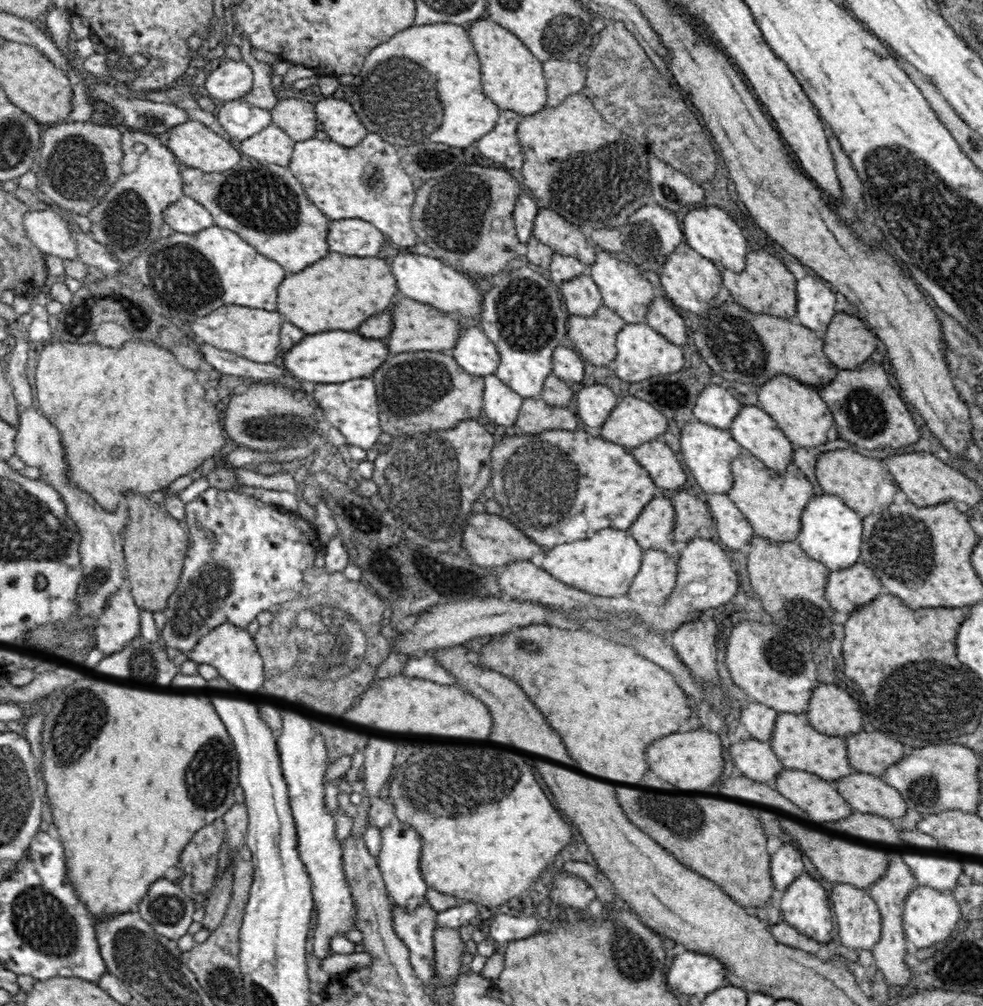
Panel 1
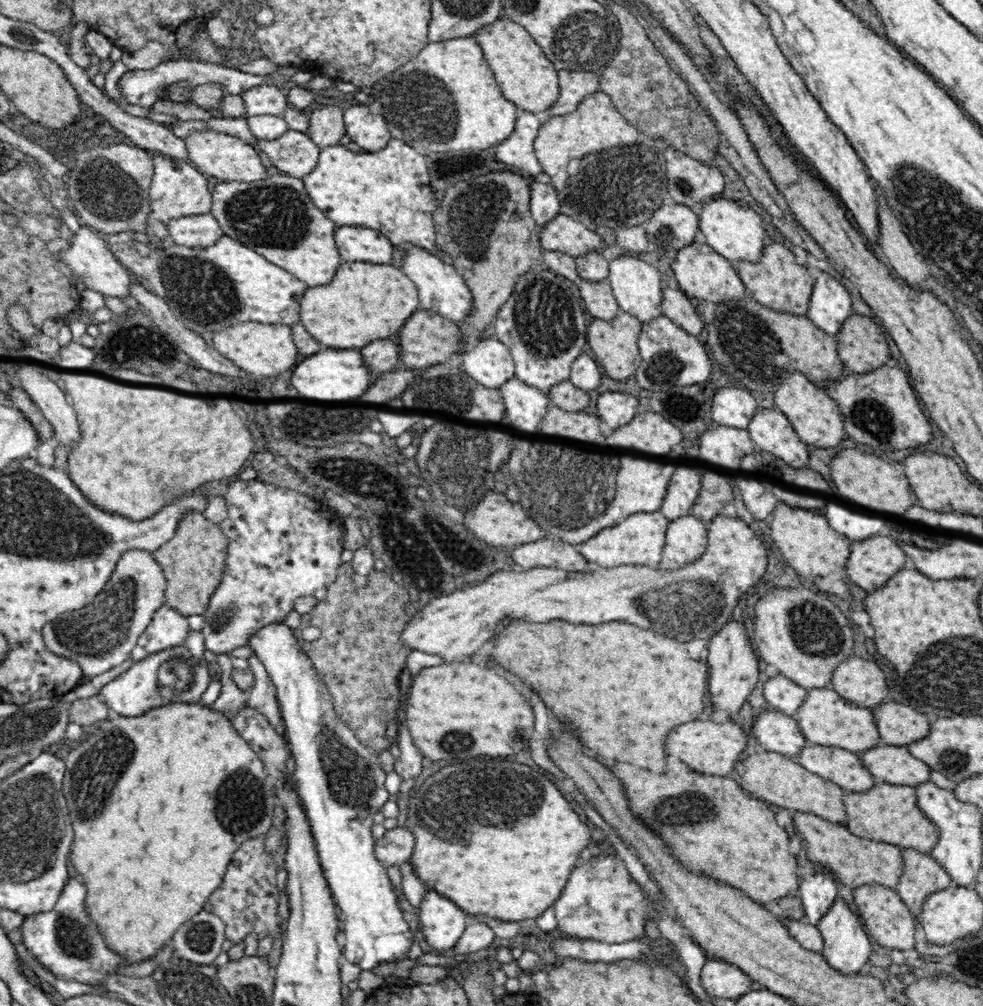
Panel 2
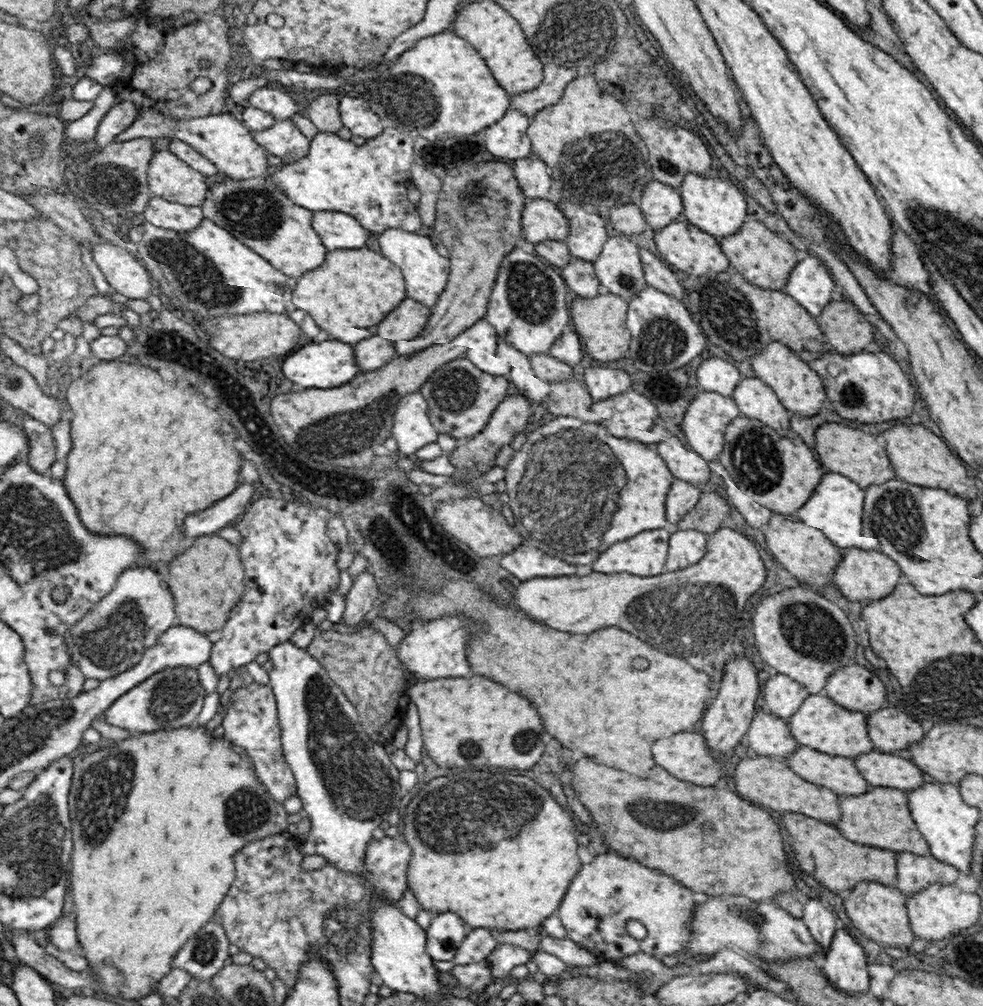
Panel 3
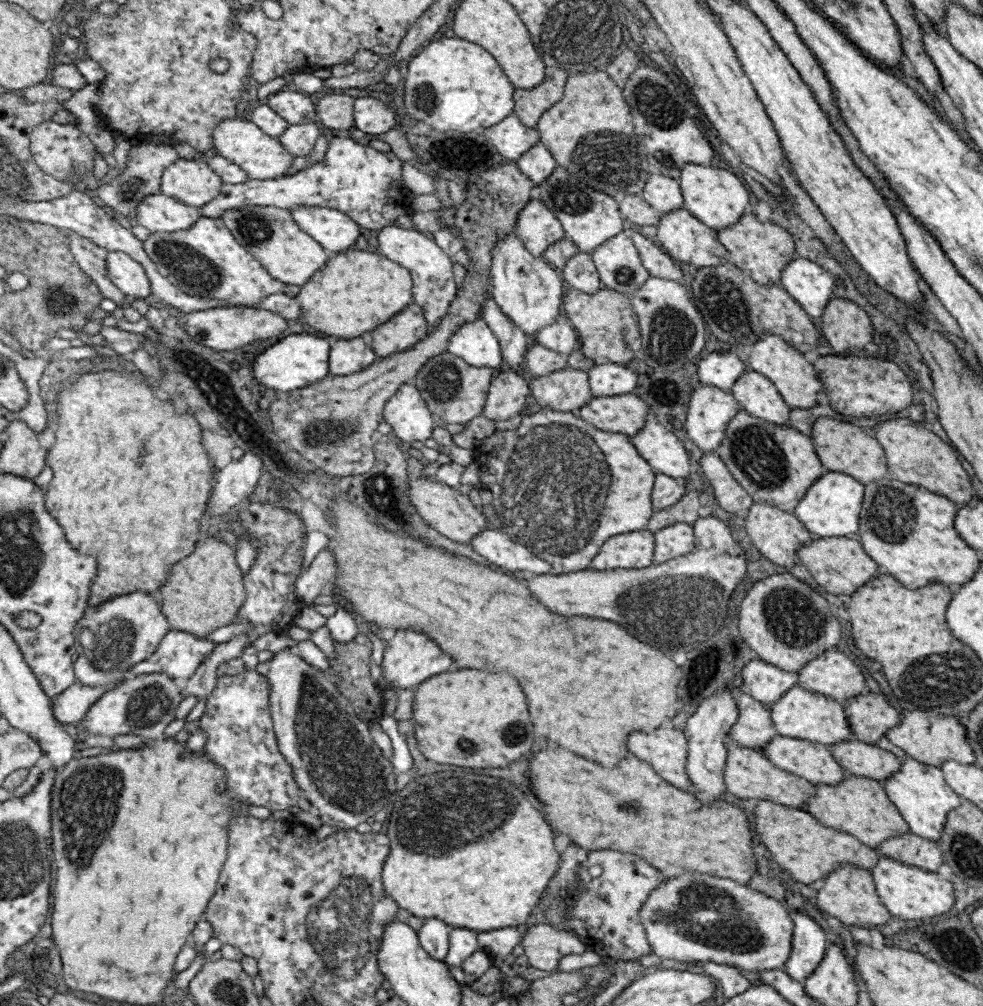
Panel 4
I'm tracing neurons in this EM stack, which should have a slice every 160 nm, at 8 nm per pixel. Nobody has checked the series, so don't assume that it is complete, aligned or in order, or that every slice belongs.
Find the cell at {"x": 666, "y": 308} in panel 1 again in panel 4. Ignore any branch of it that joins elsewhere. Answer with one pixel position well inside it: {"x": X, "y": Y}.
{"x": 658, "y": 265}

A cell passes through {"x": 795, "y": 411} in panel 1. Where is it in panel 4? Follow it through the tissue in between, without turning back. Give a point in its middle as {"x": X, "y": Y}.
{"x": 798, "y": 384}

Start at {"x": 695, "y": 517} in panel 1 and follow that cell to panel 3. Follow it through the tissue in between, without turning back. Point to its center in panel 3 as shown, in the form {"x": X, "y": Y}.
{"x": 707, "y": 517}

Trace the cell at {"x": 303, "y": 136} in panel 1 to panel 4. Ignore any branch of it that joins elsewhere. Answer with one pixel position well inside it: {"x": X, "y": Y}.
{"x": 337, "y": 112}

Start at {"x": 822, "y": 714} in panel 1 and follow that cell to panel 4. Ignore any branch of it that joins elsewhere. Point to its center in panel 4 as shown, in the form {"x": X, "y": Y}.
{"x": 829, "y": 674}

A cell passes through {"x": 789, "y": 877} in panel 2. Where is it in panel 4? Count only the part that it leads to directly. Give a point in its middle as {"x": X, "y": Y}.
{"x": 629, "y": 809}

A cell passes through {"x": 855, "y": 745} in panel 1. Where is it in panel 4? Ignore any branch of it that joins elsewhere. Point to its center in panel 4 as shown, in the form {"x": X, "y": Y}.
{"x": 870, "y": 716}

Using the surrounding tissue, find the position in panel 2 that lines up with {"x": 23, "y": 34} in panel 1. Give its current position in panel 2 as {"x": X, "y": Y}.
{"x": 44, "y": 52}

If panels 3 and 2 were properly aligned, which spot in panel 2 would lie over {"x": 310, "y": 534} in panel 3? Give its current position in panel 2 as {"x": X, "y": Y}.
{"x": 303, "y": 518}

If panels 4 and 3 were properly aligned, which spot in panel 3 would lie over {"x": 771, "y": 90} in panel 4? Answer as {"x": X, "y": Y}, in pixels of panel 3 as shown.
{"x": 762, "y": 86}

